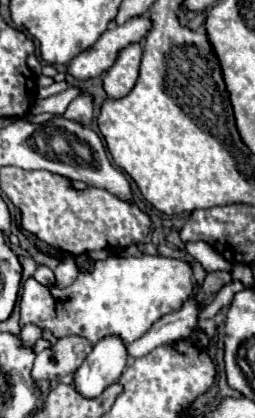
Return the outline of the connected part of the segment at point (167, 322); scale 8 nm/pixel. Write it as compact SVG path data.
M190 298L188 302L184 302L184 306L178 312L162 316L142 338L128 344L128 354L132 358L140 358L162 344L172 344L176 340L188 338L196 326L198 312L200 312L200 308L198 308L196 300Z

